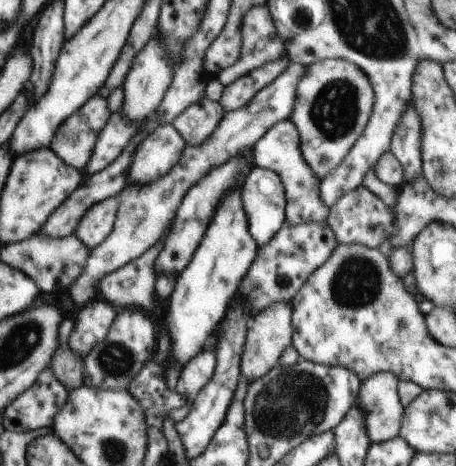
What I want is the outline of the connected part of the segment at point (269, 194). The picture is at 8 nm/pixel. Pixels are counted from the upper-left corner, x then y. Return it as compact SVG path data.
M255 166L244 180L240 199L249 221L251 237L257 241L257 245L269 243L286 221L286 190L281 179L273 171Z

